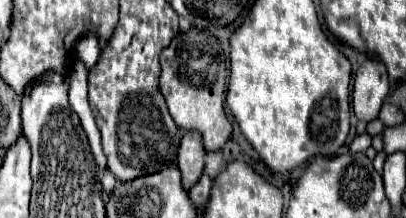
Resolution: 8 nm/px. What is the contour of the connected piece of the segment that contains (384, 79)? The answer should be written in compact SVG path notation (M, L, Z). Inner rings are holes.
M367 58L355 74L353 110L361 120L375 120L383 100L389 94L387 68L375 58Z

